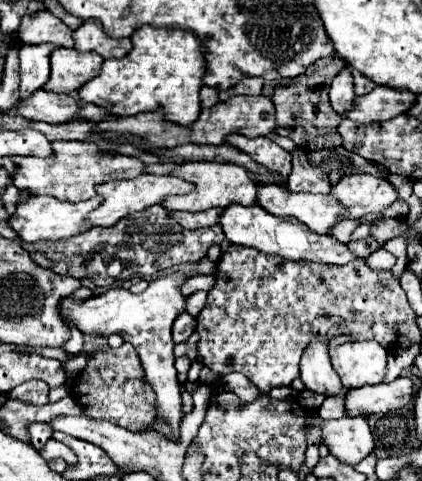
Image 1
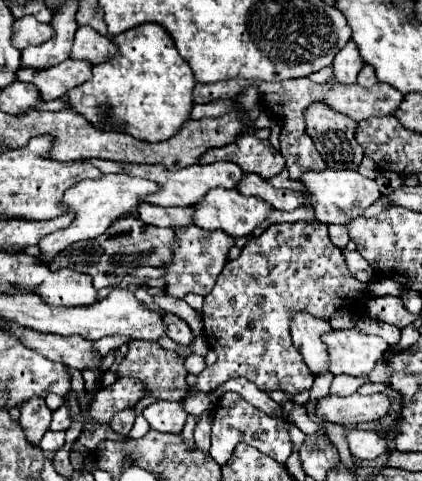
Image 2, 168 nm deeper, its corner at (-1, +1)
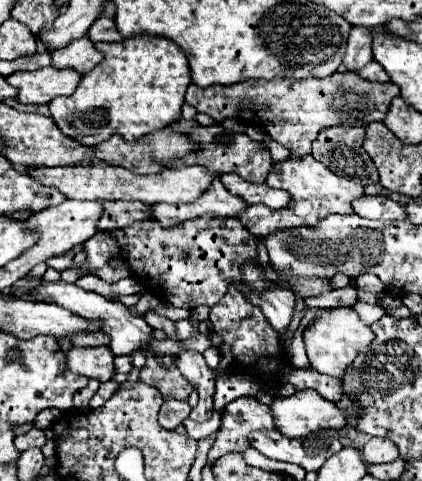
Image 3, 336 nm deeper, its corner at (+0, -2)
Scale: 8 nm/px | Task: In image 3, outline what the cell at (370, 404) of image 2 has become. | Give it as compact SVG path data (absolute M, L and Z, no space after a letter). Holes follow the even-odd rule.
M303 390L301 394L295 392L289 398L277 396L271 410L279 432L287 438L299 438L323 428L339 430L347 424L345 412L335 402L313 394L313 390Z

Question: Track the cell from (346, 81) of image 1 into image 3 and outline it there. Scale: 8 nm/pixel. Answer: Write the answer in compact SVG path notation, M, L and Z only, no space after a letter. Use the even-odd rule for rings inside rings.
M355 26L349 34L347 52L343 56L343 66L349 72L359 72L371 60L373 60L373 56L371 56L371 32L367 28Z

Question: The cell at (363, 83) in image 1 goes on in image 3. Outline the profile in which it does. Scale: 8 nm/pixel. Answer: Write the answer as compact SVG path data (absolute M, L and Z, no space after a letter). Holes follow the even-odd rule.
M373 60L373 62L369 62L365 68L361 68L359 70L359 76L363 78L363 80L375 80L375 82L389 82L389 76L385 74L385 70Z

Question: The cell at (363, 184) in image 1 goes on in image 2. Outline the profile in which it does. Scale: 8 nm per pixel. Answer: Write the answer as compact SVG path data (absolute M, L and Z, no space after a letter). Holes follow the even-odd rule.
M334 169L304 171L300 181L306 185L308 193L312 195L312 207L314 207L316 221L326 223L326 225L348 223L350 219L356 219L358 215L362 215L366 207L370 207L372 203L380 199L376 181L360 175L358 171L334 171Z

